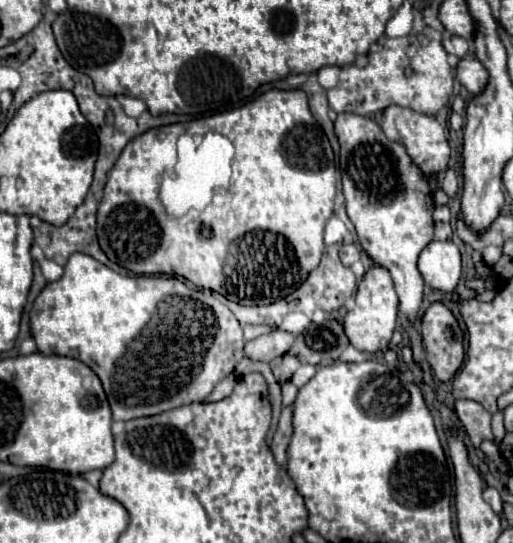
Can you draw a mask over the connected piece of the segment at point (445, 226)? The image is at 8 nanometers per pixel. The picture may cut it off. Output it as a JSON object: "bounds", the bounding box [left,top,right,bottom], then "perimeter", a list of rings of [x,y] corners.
{"bounds":[434,222,453,240],"perimeter":[[[438,222],[434,226],[434,238],[437,240],[451,239],[453,231],[449,222]]]}

